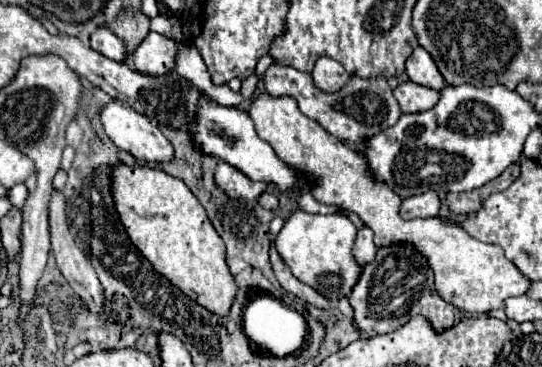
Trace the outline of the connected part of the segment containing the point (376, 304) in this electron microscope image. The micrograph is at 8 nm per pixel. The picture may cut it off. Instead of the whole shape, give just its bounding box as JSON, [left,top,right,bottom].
[347,244,455,338]

